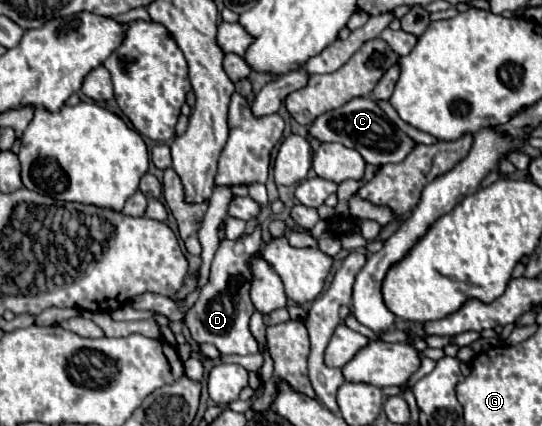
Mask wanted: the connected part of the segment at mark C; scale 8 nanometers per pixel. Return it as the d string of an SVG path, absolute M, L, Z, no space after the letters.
M353 98L337 110L321 114L309 128L311 136L321 142L341 142L349 148L355 148L367 164L383 166L391 162L403 162L417 146L417 142L407 136L389 116L379 108L373 98Z

